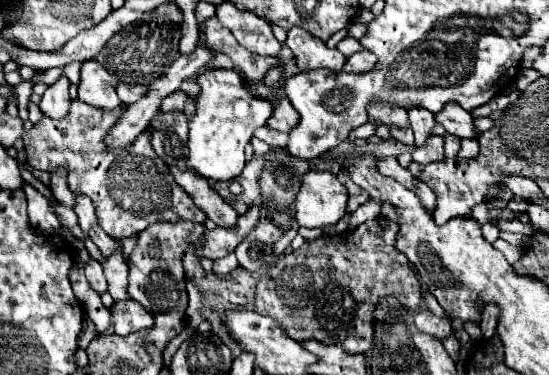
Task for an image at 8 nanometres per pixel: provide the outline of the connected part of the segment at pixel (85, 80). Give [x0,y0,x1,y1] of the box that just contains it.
[78,59,120,109]

